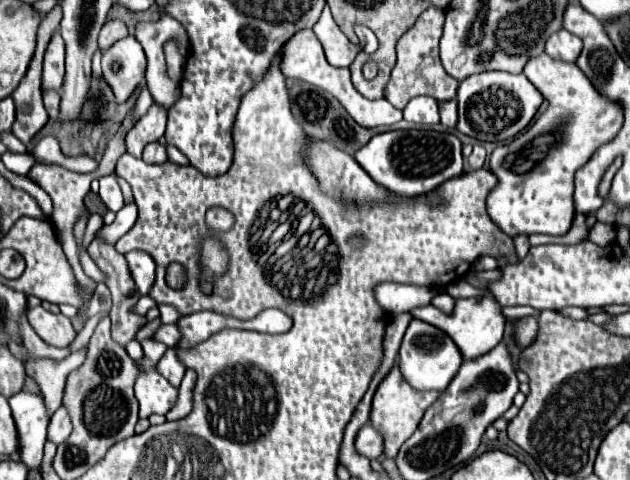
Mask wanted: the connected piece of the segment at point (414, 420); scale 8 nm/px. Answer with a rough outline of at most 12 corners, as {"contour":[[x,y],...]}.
{"contour":[[399,367],[377,387],[371,425],[393,459],[437,391],[413,391]]}

